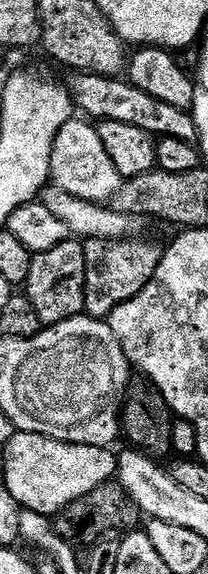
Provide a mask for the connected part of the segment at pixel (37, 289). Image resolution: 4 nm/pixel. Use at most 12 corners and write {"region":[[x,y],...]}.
{"region":[[86,253],[33,254],[26,294],[45,325],[83,316]]}

